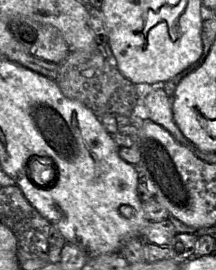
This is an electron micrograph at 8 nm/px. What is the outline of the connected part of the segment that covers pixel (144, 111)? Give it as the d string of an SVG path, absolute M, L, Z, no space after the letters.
M163 89L142 93L133 109L133 115L150 119L165 128L180 144L192 150L190 142L182 134L173 118L172 99Z

